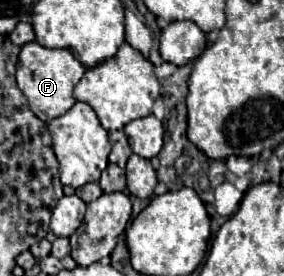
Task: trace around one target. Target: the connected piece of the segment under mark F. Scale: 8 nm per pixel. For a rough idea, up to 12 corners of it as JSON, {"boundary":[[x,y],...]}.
{"boundary":[[29,42],[17,84],[49,124],[73,104],[85,74],[71,50]]}

